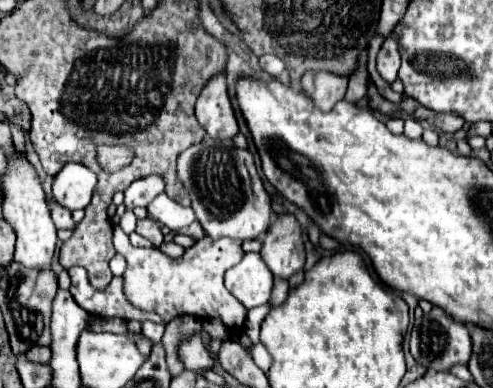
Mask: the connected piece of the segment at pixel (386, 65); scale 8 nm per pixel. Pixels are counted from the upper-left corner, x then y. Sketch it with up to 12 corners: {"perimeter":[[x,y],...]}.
{"perimeter":[[384,39],[376,69],[388,85],[396,81],[400,53]]}

